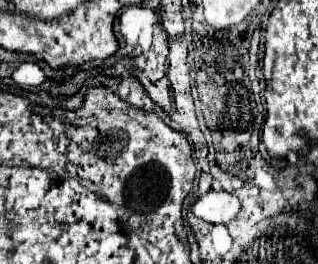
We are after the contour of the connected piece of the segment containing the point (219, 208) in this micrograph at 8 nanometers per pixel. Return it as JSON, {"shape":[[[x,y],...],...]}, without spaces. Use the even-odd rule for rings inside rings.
{"shape":[[[210,188],[194,202],[192,208],[194,208],[194,216],[204,222],[228,224],[238,214],[240,200],[222,188]]]}

